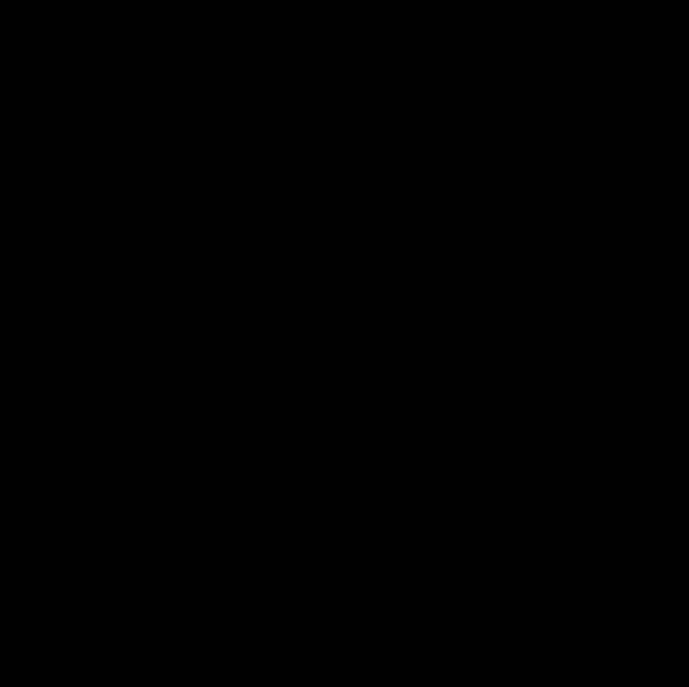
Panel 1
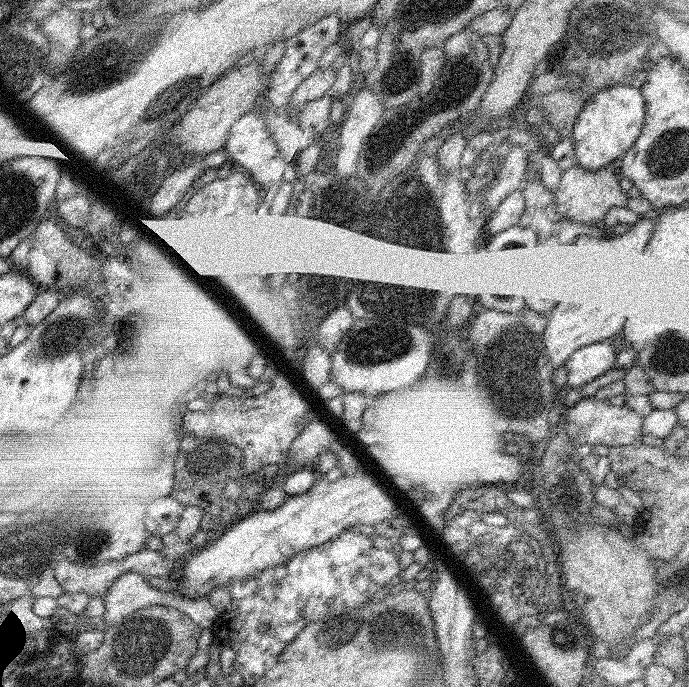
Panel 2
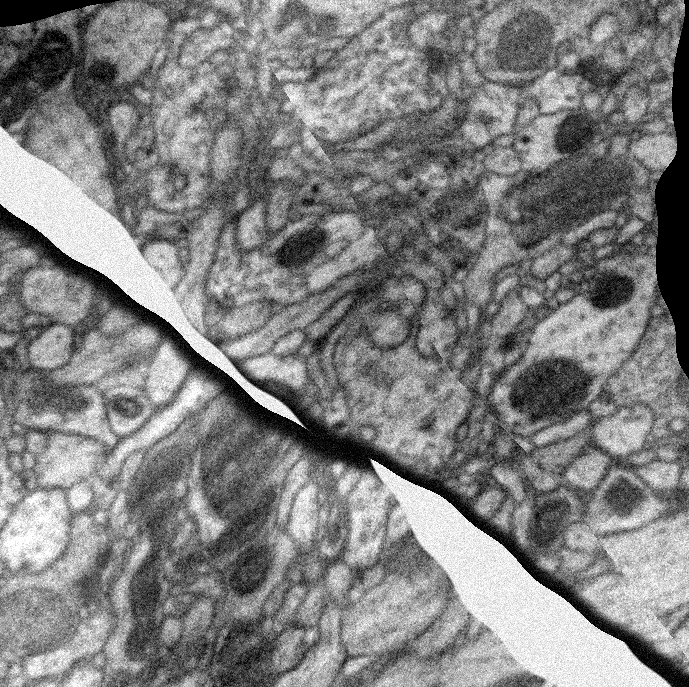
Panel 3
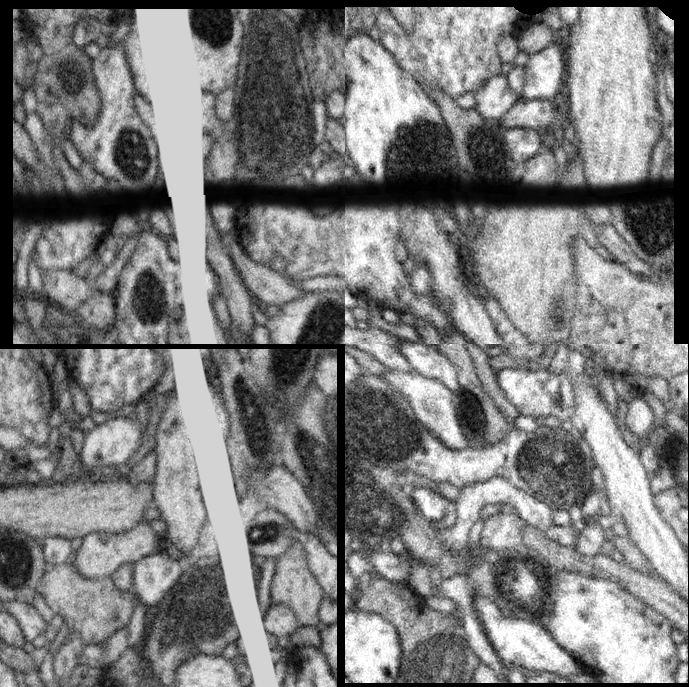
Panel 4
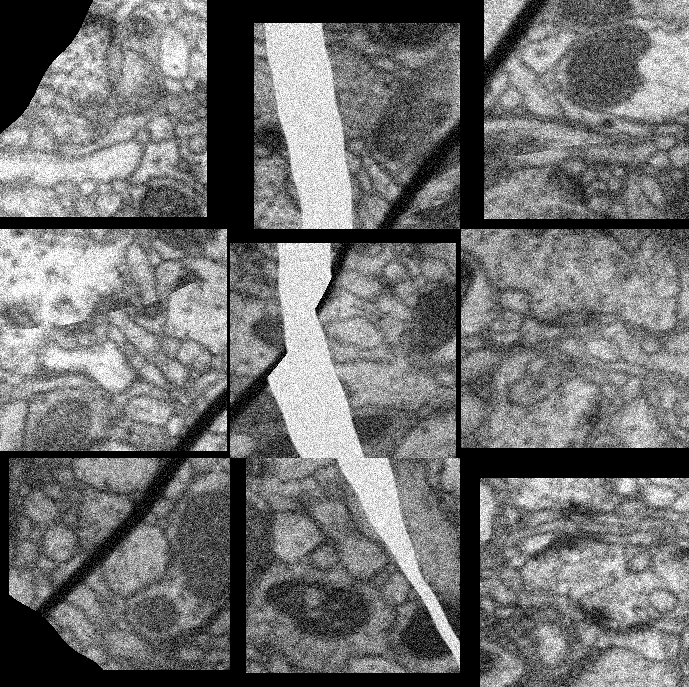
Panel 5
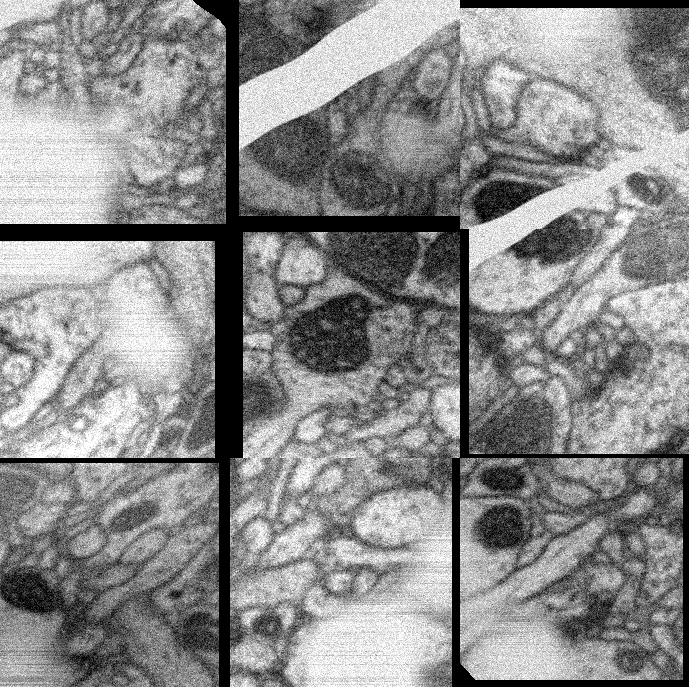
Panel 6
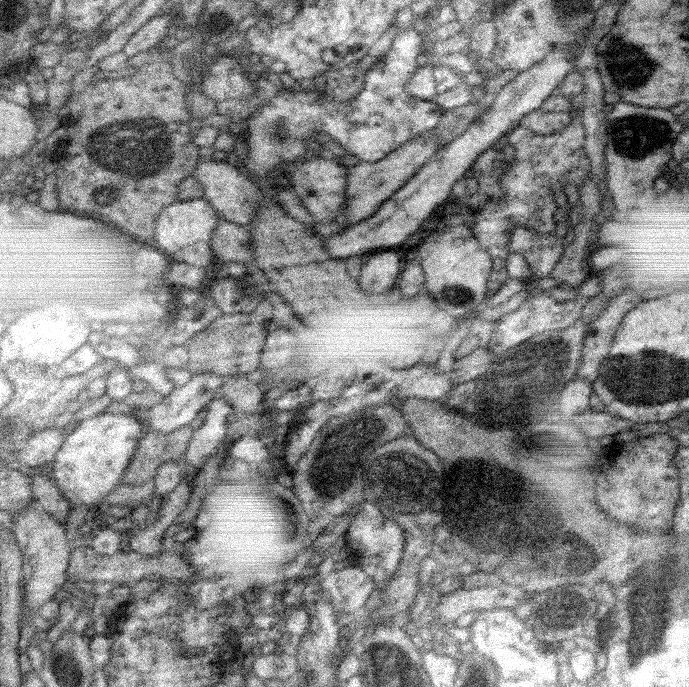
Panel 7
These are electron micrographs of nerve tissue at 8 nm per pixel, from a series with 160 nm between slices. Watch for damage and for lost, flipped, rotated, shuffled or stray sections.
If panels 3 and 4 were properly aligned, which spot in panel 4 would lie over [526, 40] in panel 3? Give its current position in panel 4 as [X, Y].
[69, 73]

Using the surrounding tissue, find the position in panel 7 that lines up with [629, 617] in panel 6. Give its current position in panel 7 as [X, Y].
[476, 9]

